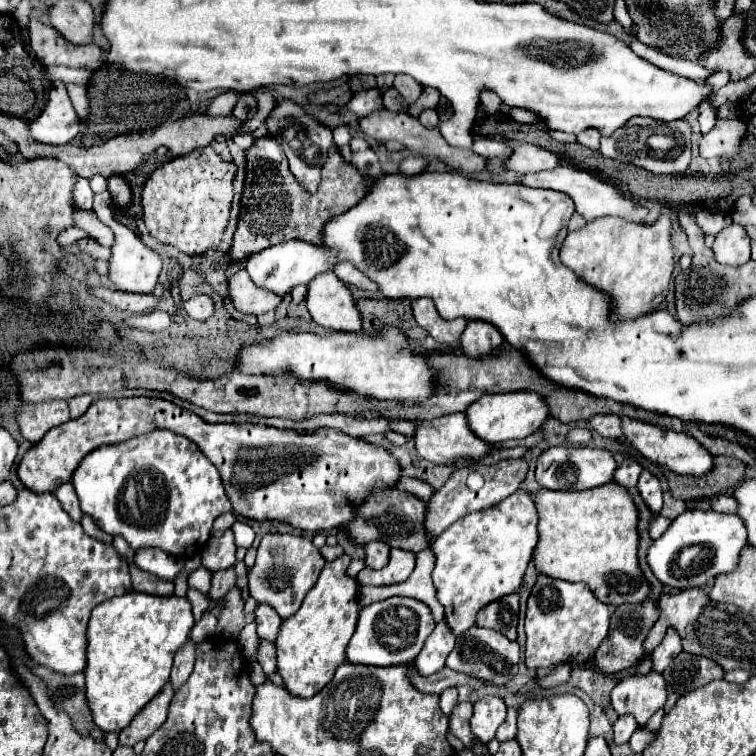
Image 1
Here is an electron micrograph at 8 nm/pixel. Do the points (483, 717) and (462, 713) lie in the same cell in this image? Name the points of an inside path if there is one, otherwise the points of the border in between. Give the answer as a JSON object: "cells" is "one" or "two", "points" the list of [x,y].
{"cells":"two","points":[[473,705],[472,719],[470,720],[471,731],[474,733],[474,736],[477,739]]}

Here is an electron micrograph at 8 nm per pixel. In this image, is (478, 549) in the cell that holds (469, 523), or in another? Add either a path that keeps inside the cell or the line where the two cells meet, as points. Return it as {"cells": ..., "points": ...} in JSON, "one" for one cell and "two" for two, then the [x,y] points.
{"cells":"one","points":[[481,544]]}

